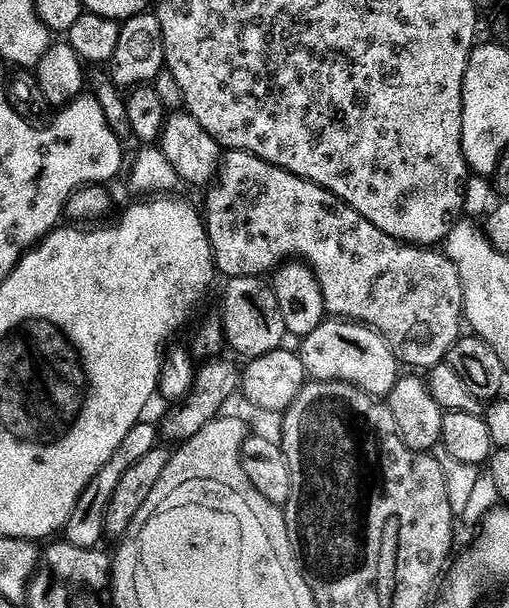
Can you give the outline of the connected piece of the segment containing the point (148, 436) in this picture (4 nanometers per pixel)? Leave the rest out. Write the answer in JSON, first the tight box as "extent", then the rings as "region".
{"extent":[63,419,158,549],"region":[[[149,419],[138,421],[137,425],[127,435],[127,439],[123,439],[119,451],[115,451],[115,455],[101,468],[99,475],[95,475],[95,479],[91,481],[83,491],[83,495],[77,500],[69,516],[69,522],[65,524],[63,530],[64,540],[68,544],[75,547],[83,547],[84,549],[96,549],[102,544],[101,537],[104,538],[106,536],[105,516],[107,515],[111,499],[115,495],[115,489],[119,487],[119,481],[123,479],[123,475],[127,475],[127,471],[131,467],[135,467],[135,463],[139,463],[139,459],[143,459],[143,455],[147,455],[147,451],[158,448],[158,445],[158,426],[156,429],[149,422]]]}

